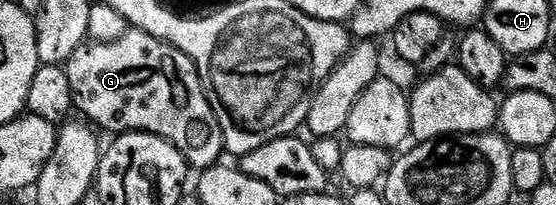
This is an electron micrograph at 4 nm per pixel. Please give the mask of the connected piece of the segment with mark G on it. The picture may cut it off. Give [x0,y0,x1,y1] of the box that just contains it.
[66,29,225,172]

